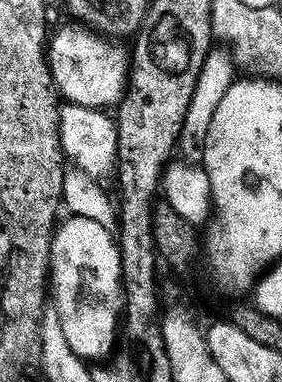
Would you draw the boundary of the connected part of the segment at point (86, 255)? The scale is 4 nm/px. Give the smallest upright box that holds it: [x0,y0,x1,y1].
[49,215,125,361]

